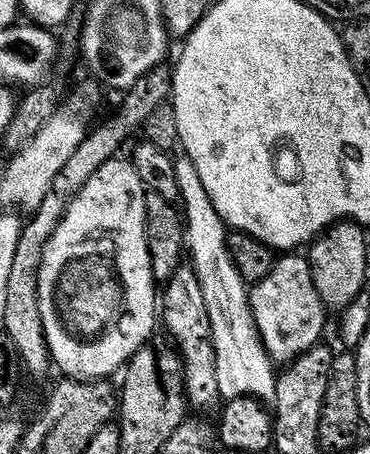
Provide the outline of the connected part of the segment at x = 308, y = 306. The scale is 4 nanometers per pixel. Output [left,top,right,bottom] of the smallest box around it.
[249,253,327,365]

